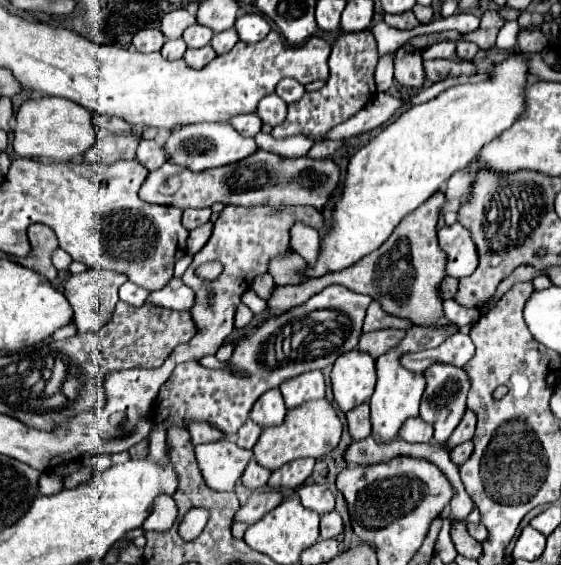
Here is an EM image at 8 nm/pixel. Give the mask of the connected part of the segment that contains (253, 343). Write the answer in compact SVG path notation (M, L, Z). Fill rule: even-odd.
M332 284L320 294L312 296L294 312L280 318L264 320L256 330L238 340L230 364L248 372L246 378L234 376L228 370L210 370L198 362L178 364L154 402L154 428L150 432L150 460L166 460L166 432L170 424L188 426L190 422L210 422L224 434L236 434L248 420L254 402L270 388L278 388L284 380L310 370L322 370L336 362L336 358L356 348L370 296L350 292L346 286ZM182 366L182 384L180 384Z

